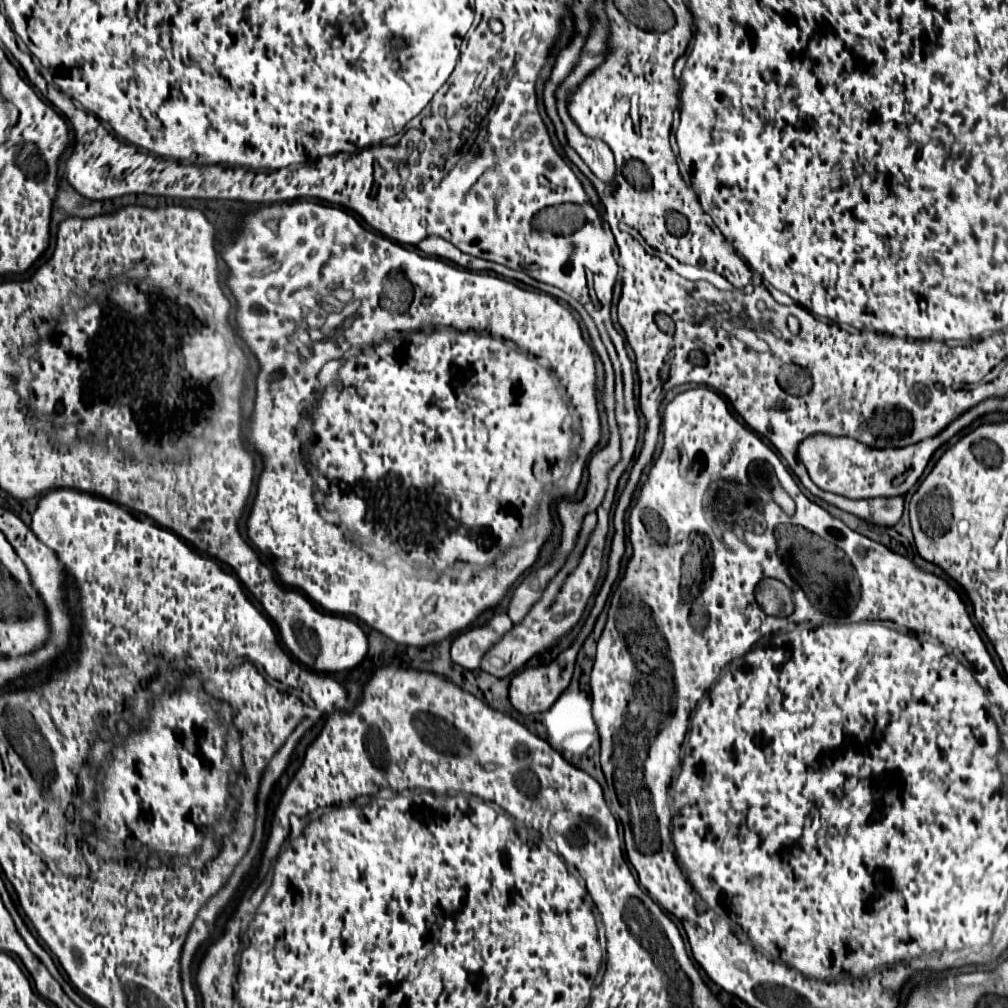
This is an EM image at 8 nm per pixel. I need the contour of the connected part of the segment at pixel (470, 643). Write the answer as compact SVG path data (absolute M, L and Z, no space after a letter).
M496 612L492 620L482 628L472 628L452 642L452 662L466 670L480 670L482 656L496 644L504 634L512 630L512 620Z

